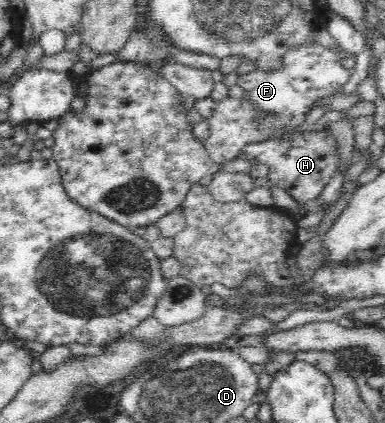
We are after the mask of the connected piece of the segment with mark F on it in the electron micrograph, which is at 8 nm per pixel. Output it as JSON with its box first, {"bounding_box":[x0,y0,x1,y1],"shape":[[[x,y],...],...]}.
{"bounding_box":[188,43,356,167],"shape":[[[319,43],[290,49],[283,57],[282,69],[276,69],[276,71],[260,71],[259,69],[255,69],[241,75],[237,79],[237,85],[246,90],[246,97],[242,100],[233,99],[228,96],[220,102],[215,102],[212,97],[190,102],[188,108],[193,107],[209,123],[209,136],[203,144],[206,151],[210,154],[211,160],[222,167],[236,157],[248,157],[242,153],[246,144],[270,140],[272,139],[272,135],[273,137],[280,137],[287,129],[294,129],[300,123],[306,121],[306,115],[309,115],[312,107],[314,107],[314,103],[318,99],[337,94],[338,88],[344,85],[351,76],[350,70],[346,70],[340,61],[346,56],[356,57],[356,55],[346,55],[340,46],[338,47],[339,52],[332,52],[332,50],[324,48]]]}

